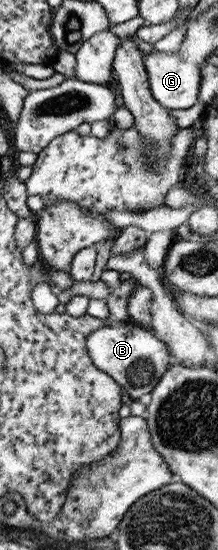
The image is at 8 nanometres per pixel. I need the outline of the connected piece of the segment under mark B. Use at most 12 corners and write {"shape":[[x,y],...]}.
{"shape":[[134,322],[87,335],[93,365],[132,400],[151,392],[167,346]]}

